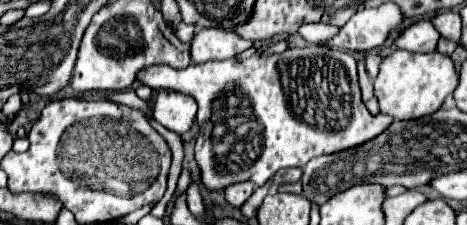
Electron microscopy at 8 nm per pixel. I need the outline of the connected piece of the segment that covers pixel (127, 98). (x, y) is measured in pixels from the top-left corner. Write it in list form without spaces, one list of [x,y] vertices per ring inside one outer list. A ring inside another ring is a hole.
[[[133,90],[129,92],[113,92],[107,96],[111,102],[119,102],[119,104],[127,104],[131,108],[139,108],[145,112],[145,116],[149,116],[149,108],[147,108],[147,102],[143,102]]]

